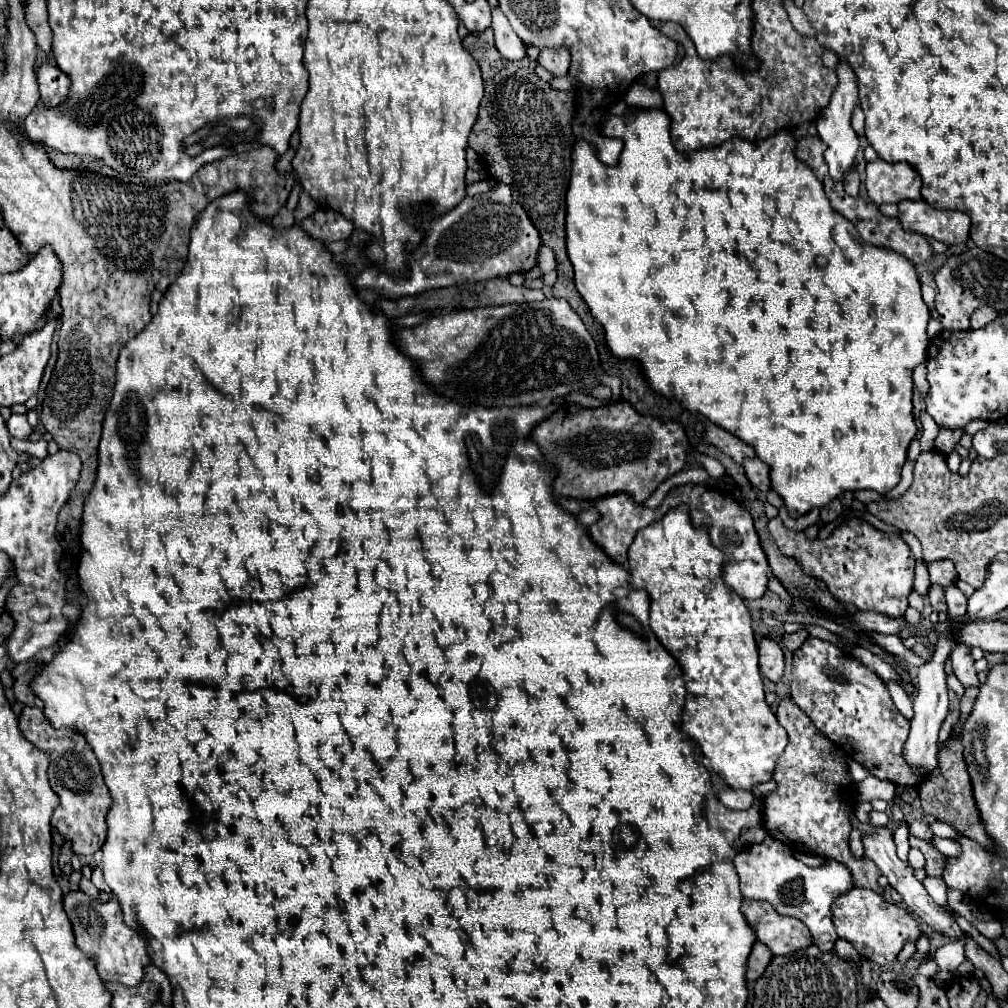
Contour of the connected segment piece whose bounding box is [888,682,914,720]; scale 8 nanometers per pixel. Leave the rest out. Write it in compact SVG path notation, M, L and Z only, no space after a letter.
M890 682L890 696L892 696L892 700L894 700L894 704L896 704L896 708L910 720L912 718L912 698L906 694L906 692L902 692L900 690L900 686L898 684L892 684Z

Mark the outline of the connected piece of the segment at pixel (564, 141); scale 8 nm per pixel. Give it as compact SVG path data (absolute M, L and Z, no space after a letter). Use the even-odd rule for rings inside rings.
M492 32L476 36L466 36L462 40L464 48L478 62L484 78L484 100L480 104L478 120L470 134L470 146L482 156L486 170L498 182L506 182L516 192L518 202L530 214L534 226L538 228L542 242L556 252L558 280L552 288L556 298L564 298L582 318L586 328L596 340L596 346L604 344L602 326L592 318L586 302L578 294L572 282L572 264L566 256L566 190L572 170L572 142L574 134L570 130L570 120L574 114L574 94L560 92L548 86L534 74L538 62L504 62L504 58L494 48ZM570 280L570 284L568 284Z

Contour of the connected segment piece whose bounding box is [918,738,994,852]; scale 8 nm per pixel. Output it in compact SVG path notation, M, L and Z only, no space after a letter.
M950 738L946 740L944 748L938 752L938 768L922 782L922 788L918 788L920 794L920 802L922 802L922 810L926 814L932 814L934 818L952 824L960 834L980 842L980 846L984 846L986 850L994 850L994 842L988 838L986 830L984 830L984 822L978 814L976 802L974 802L974 790L972 790L972 782L968 776L968 768L962 756L962 742L960 738Z

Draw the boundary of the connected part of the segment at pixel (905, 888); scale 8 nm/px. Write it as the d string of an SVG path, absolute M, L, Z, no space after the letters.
M874 826L874 834L862 834L862 844L864 844L864 854L866 854L866 858L872 860L872 862L880 868L880 872L888 878L890 886L902 896L904 904L906 904L916 916L920 916L920 918L922 918L928 926L932 926L936 932L942 932L942 934L954 936L954 938L962 938L962 936L964 936L964 932L962 932L962 930L958 928L958 924L950 918L950 914L948 914L944 908L940 908L940 906L930 898L930 894L928 894L926 888L922 886L922 882L918 882L918 880L914 878L914 870L912 870L906 862L902 862L902 860L898 858L898 854L896 854L896 844L894 844L894 838L892 838L892 832L890 832L888 826Z

